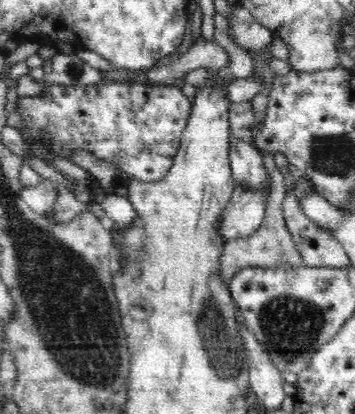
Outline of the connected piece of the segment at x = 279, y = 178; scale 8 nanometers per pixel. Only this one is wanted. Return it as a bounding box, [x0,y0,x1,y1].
[220,153,302,282]

